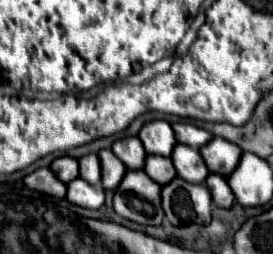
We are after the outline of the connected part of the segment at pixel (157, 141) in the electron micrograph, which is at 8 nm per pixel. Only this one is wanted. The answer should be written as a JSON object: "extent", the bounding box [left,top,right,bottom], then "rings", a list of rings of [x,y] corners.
{"extent":[138,119,176,157],"rings":[[[162,119],[144,123],[138,137],[140,137],[146,153],[154,153],[154,155],[162,155],[162,157],[170,157],[174,145],[176,145],[176,137],[174,137],[170,123],[162,121]]]}

